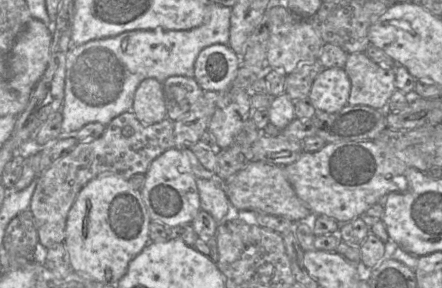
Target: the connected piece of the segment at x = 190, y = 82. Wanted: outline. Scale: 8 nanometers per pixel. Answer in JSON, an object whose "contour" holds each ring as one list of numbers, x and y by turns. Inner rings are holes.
{"contour":[[170,76,162,85,167,118,172,121,183,118,204,93,194,77]]}

